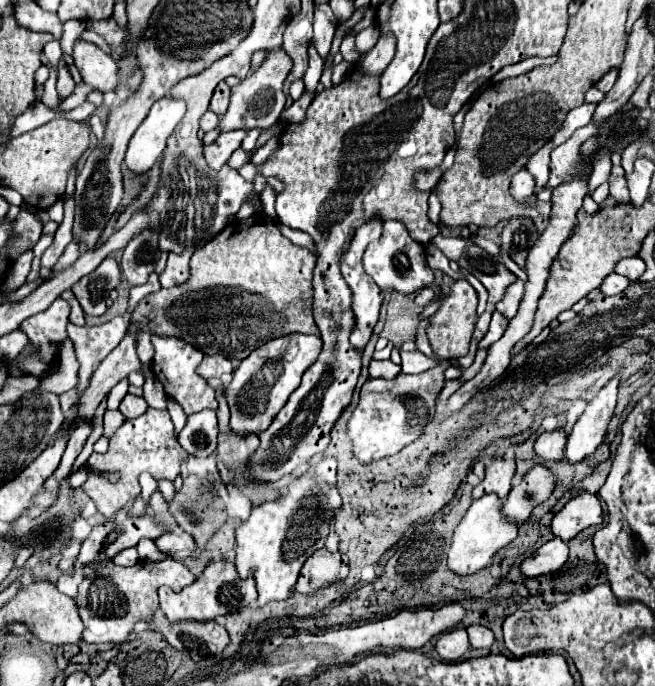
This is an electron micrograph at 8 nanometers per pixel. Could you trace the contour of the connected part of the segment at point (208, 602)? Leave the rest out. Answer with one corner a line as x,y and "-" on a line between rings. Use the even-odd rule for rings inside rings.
212,559
202,575
188,587
184,587
180,593
174,593
170,587
160,587
158,595
160,595
160,607
164,611
164,615
170,621
180,621
180,619
200,619
200,621
210,621
216,619
220,615
228,615
228,613
236,613
242,611
244,607
248,607
250,603
256,601
258,593
256,593
256,585
252,583
254,579
242,579
234,567
232,561
226,559

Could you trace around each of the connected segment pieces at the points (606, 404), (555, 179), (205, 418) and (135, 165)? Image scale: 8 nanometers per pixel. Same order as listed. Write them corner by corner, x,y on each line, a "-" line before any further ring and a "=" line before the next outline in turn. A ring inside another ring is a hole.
612,377
598,395
588,403
586,411
574,423
568,443
566,443
566,459
570,463
582,461
586,455
592,455
596,447
606,437
606,427
614,415
616,395
618,395
620,377
=
590,123
578,131
574,131
574,135
558,145
554,151
552,151
552,167
550,167
550,179
546,183
546,187
554,189
558,187
564,179
572,179
572,175
580,173
580,145
592,137
596,133
596,127
=
204,409
200,413
188,415
188,421
178,435
178,443
194,457
208,457
216,451
218,437
218,419
216,411
=
160,99
150,109
148,117
136,129
130,139
124,165
132,173
146,173
152,169
156,159
166,149
166,139
172,135
174,127
184,117
184,103
174,99

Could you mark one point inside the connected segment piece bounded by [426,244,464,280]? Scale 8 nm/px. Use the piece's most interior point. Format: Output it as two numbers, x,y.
436,260

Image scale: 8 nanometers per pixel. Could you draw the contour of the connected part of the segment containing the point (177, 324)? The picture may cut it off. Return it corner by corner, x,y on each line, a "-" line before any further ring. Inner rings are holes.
258,213
248,217
246,221
236,221
230,229
228,225
214,237
204,249
198,249
190,259
190,275
188,281
180,287
160,289
156,293
146,295
132,311
130,325
138,325
136,331
136,353
140,363
148,363
154,355
150,335
176,335
188,343
194,343
206,355
224,355
228,359
246,359
258,345
272,341
276,337
284,337
290,333
306,333
306,335
320,335
312,315
313,286
312,275
316,267
316,257
302,247
292,245
278,229
278,225

